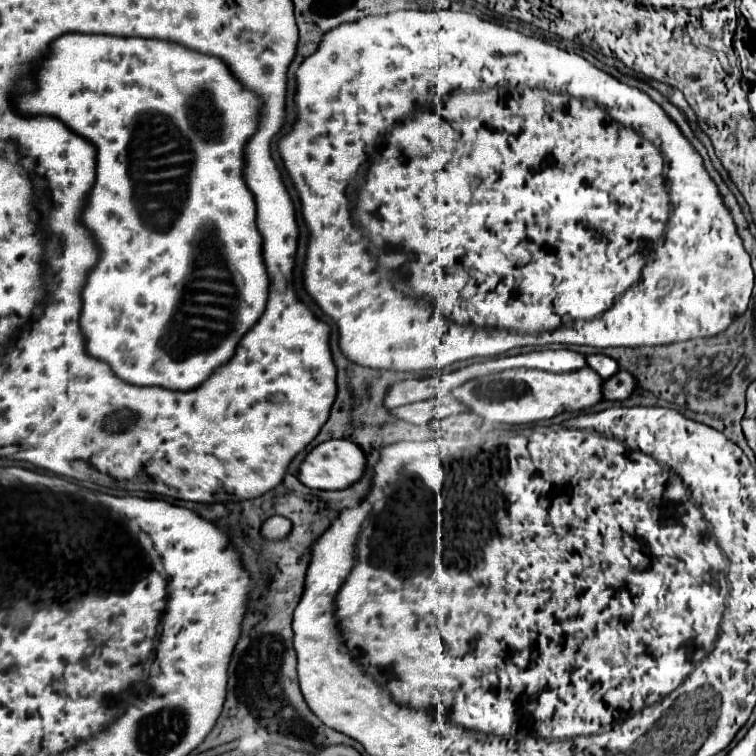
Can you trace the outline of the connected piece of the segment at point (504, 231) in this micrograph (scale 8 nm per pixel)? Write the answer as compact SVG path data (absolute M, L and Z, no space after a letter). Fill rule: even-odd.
M406 9L406 11L386 13L386 15L364 15L364 17L356 19L356 21L352 21L352 23L342 23L342 25L338 25L338 27L326 31L324 37L322 37L322 41L320 41L320 45L318 45L318 49L316 49L310 57L306 57L306 59L302 61L302 65L300 65L298 71L296 71L294 105L296 105L296 123L294 123L294 127L292 127L284 137L280 137L280 141L278 141L278 153L280 153L282 161L284 161L284 167L286 167L288 175L290 175L290 181L294 183L294 187L296 187L296 191L298 191L298 197L300 197L300 201L302 201L302 215L304 215L304 221L306 221L306 227L308 227L308 233L310 233L310 237L308 237L308 249L306 249L306 265L304 265L304 269L302 269L304 289L306 289L306 293L318 303L318 307L320 307L328 317L332 317L332 321L340 327L340 329L338 329L338 335L340 335L340 337L338 337L338 345L340 345L342 355L344 355L346 359L350 359L352 363L360 365L360 367L384 369L384 371L412 371L412 373L420 373L420 371L444 369L444 367L452 365L454 361L466 361L466 359L474 359L474 357L480 357L480 359L494 359L494 357L506 353L506 351L502 351L502 349L506 349L506 347L508 347L508 351L510 351L510 349L514 349L514 347L524 347L524 345L548 345L548 343L590 345L590 347L596 347L598 349L604 349L607 347L632 347L632 349L634 349L634 347L670 345L670 343L680 343L680 341L688 341L688 339L696 339L696 337L714 337L714 335L726 331L726 329L730 327L730 323L732 323L736 317L740 317L740 315L746 311L746 307L748 307L748 301L750 301L750 295L752 295L752 287L754 287L754 271L752 271L752 267L750 267L750 257L748 257L748 253L746 253L746 249L744 249L744 245L742 245L742 239L740 239L738 231L736 231L736 223L734 223L734 219L732 219L732 215L730 215L730 209L724 205L724 197L722 197L718 185L714 183L714 179L710 177L710 173L706 171L704 161L702 161L700 153L694 149L694 145L684 137L684 133L680 131L680 127L678 127L678 125L666 115L666 111L664 111L658 103L654 103L644 91L640 91L638 87L632 87L632 85L626 85L626 83L618 81L618 79L612 77L610 73L606 73L606 71L598 69L598 67L594 67L594 65L592 65L590 61L586 61L582 55L568 53L568 51L564 51L564 49L560 49L560 47L548 43L548 41L542 39L542 37L524 35L524 33L520 33L520 31L516 31L516 29L510 29L510 27L504 27L504 25L498 25L498 23L492 23L492 21L484 21L482 17L472 15L472 13L452 13L452 11L414 11L414 9ZM496 81L512 81L512 85L516 85L516 87L500 87L500 85L496 85ZM518 83L524 83L524 85L540 85L540 89L520 87ZM480 85L496 85L496 87L492 87L494 95L492 95L492 93L486 95L486 93L480 93L480 91L462 91L462 89L480 89ZM528 91L534 91L534 97L540 97L542 101L540 101L540 99L538 99L538 101L526 101L526 99L528 99L528 97L526 97ZM504 93L512 93L514 97L520 95L520 97L516 99L516 103L518 103L516 109L508 107L510 103L506 103ZM576 97L592 97L592 101L600 101L600 105L596 105L596 103L592 103L592 101L576 99ZM394 123L396 123L396 125L394 125L392 133L388 135L386 143L384 143L380 149L376 149L376 141L379 139L378 137L381 137L385 132L390 131ZM652 141L656 141L656 145L660 145L660 149L664 149L664 157L668 157L668 179L670 179L670 185L672 185L672 201L670 201L668 183L666 183L666 173L664 173L664 165L666 165L666 161L664 161L664 157L662 157L662 151L660 151ZM366 160L368 160L368 163L366 163L366 173L364 173L364 177L362 177L362 183L360 183L358 187L352 189L352 197L354 197L353 203L353 198L350 195L350 187L357 178L360 165L363 165L363 162ZM351 206L354 206L356 221L358 221L360 229L368 235L368 241L364 241L364 233L360 233L360 229L356 229L356 225L352 225ZM416 299L438 305L440 311L442 311L442 315L444 315L448 321L456 323L456 325L444 321L444 317L440 317L440 313L436 313L436 309L432 309L432 305L422 305L422 303L416 301ZM458 325L462 325L462 327L498 329L498 331L512 331L512 333L516 333L516 337L512 337L512 333L484 333L482 329L460 329Z

